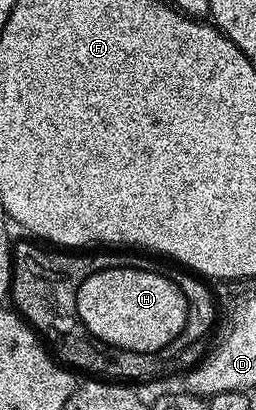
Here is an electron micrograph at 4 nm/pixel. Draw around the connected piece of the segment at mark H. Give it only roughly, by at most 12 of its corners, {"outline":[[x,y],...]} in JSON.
{"outline":[[96,268],[75,296],[104,345],[158,354],[187,300],[151,269]]}

